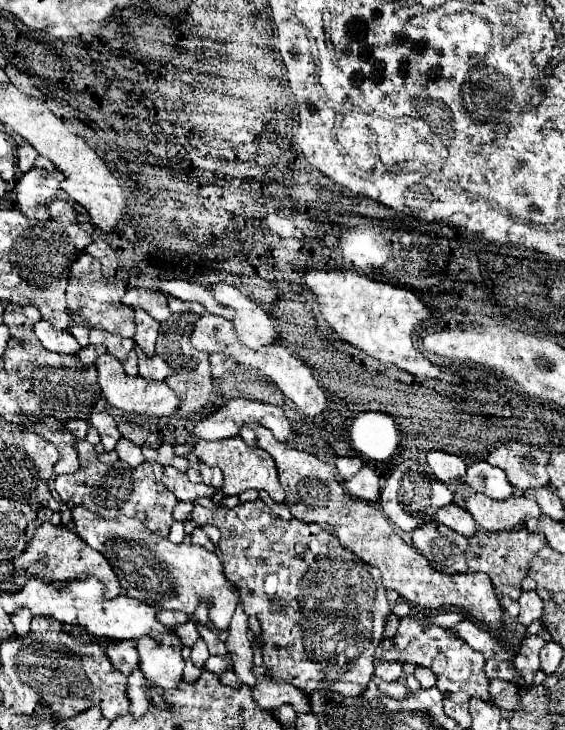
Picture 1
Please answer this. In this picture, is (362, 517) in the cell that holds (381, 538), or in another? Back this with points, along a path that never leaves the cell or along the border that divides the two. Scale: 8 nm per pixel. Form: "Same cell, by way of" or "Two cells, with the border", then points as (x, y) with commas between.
Same cell, by way of (380, 535)

